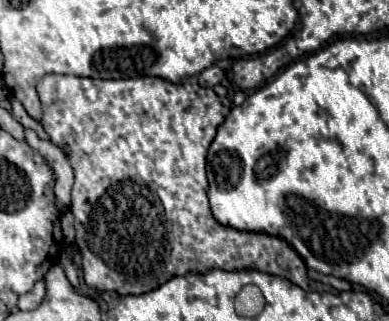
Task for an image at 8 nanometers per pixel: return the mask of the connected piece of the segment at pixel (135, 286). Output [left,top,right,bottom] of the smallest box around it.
[37,75,309,295]

